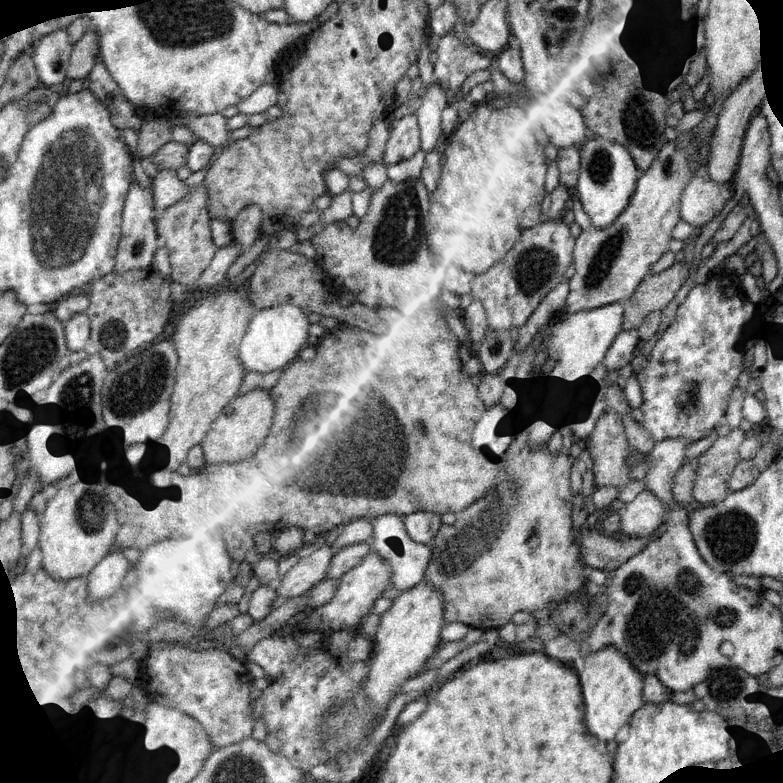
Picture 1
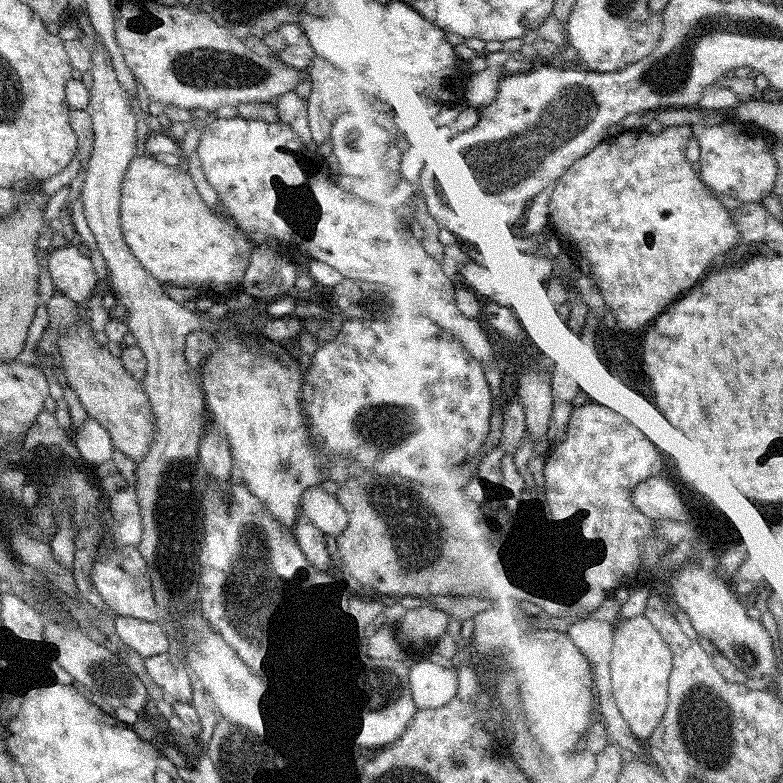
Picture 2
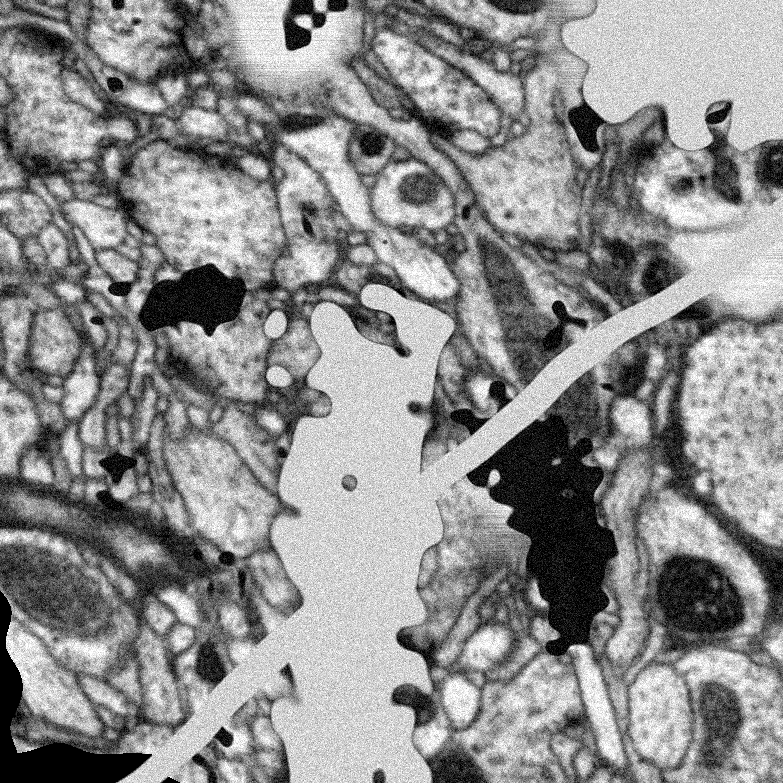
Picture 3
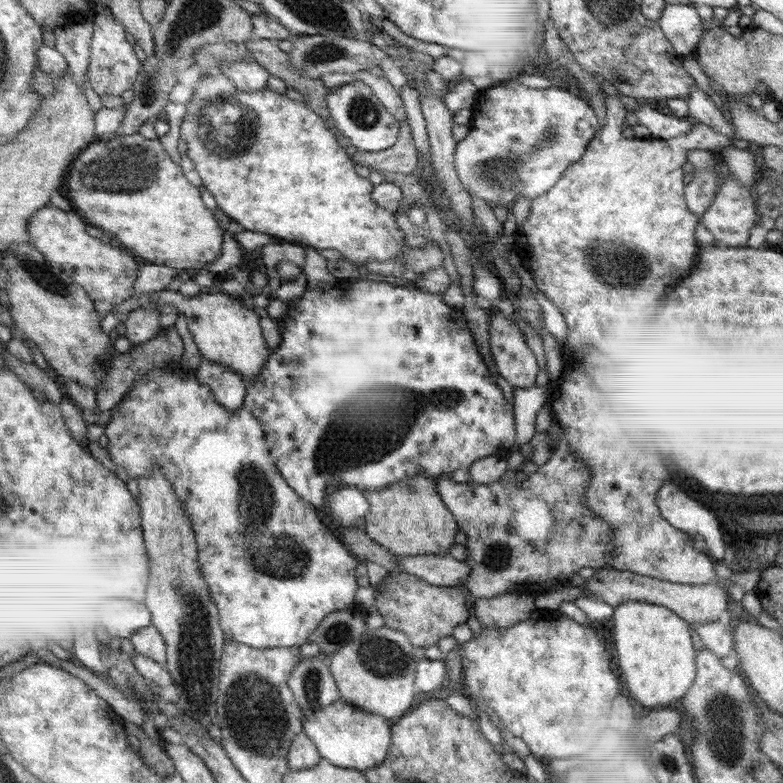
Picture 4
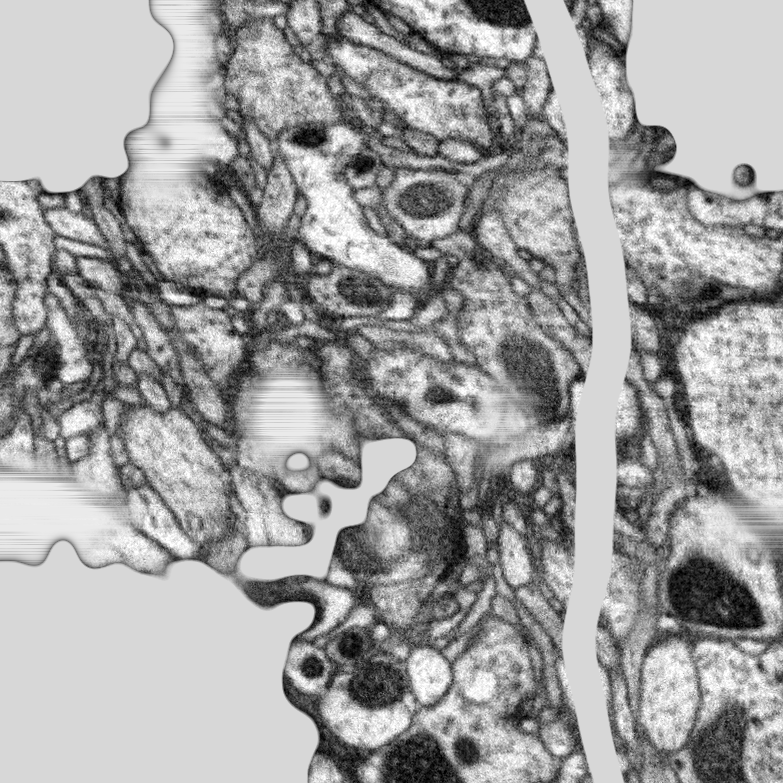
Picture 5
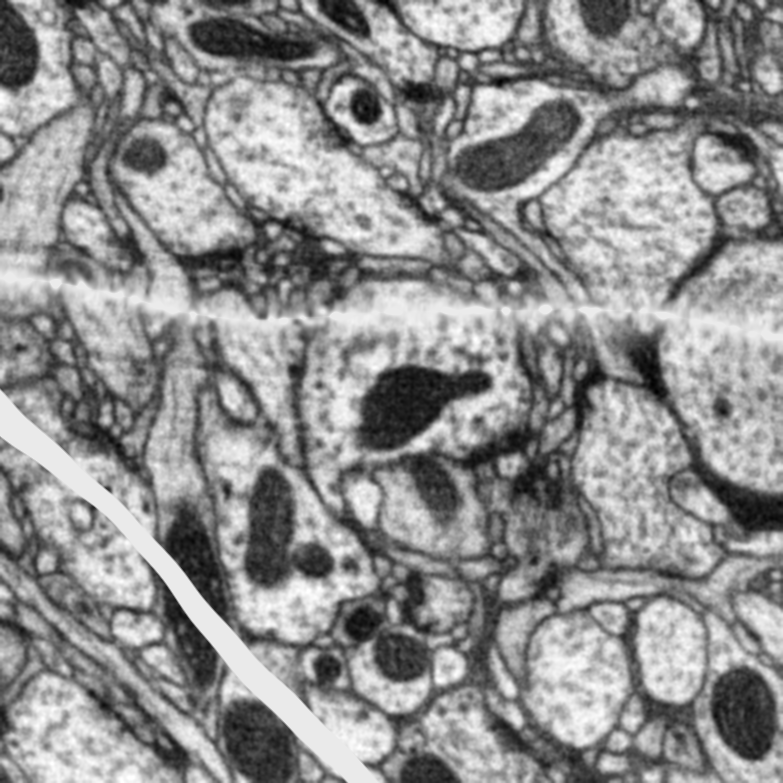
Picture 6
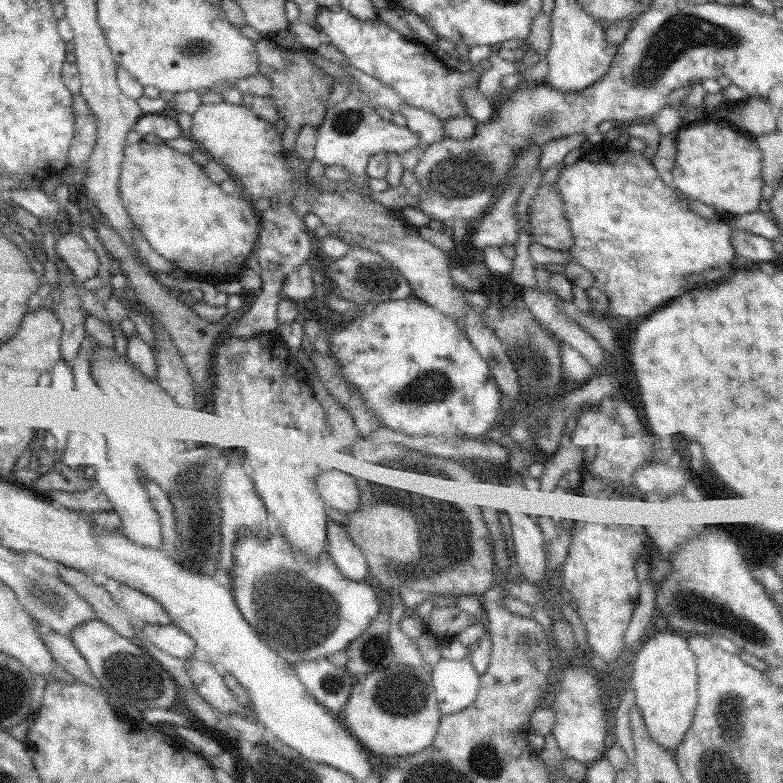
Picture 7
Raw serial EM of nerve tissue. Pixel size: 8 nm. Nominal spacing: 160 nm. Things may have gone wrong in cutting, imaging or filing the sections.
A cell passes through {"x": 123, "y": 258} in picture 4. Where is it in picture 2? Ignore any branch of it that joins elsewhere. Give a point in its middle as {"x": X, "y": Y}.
{"x": 72, "y": 274}

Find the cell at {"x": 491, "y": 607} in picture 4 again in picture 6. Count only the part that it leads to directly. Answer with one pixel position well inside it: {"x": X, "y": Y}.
{"x": 515, "y": 624}

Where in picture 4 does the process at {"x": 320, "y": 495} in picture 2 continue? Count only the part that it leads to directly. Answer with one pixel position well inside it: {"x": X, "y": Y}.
{"x": 349, "y": 506}

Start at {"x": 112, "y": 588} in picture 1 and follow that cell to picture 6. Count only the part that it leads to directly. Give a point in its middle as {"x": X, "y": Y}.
{"x": 451, "y": 668}

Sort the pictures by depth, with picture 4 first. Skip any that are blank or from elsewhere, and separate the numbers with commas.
4, 6, 2, 7, 5, 3, 1

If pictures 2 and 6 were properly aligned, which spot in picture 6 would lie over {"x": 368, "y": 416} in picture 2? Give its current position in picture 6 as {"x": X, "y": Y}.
{"x": 397, "y": 386}

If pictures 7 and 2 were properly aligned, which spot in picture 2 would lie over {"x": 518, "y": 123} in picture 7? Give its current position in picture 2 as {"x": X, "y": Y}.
{"x": 543, "y": 117}

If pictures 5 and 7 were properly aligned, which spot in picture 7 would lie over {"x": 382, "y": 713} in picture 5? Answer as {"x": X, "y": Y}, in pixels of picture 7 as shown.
{"x": 409, "y": 729}

